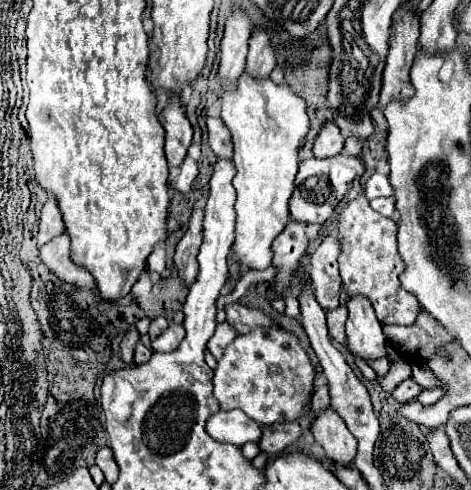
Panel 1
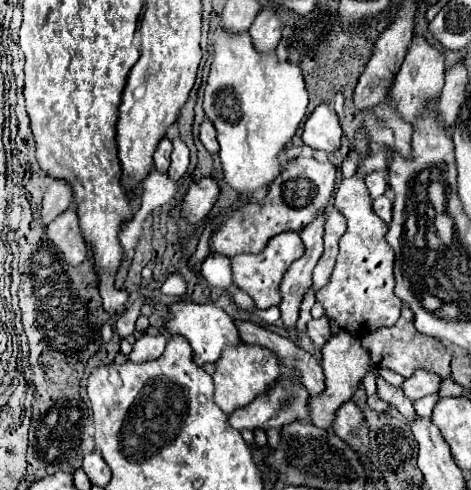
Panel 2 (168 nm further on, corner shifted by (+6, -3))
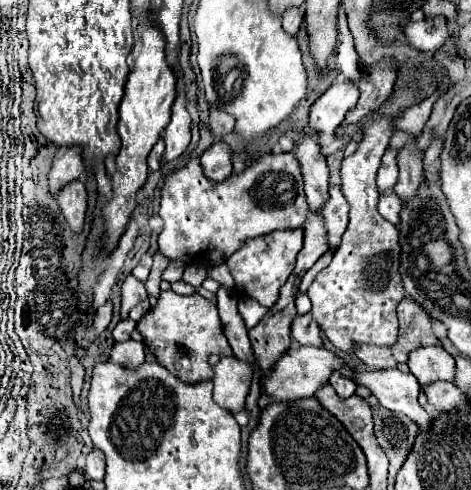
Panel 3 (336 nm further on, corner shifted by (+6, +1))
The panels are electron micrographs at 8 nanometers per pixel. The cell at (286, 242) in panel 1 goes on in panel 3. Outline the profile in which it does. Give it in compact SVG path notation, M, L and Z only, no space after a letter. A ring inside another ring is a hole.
M302 228L278 230L272 234L248 240L248 244L244 244L240 250L236 250L226 260L230 274L236 280L236 292L258 300L266 308L272 308L278 300L280 288L286 284L288 276L294 270L296 254L302 250L302 244L304 244L304 230Z

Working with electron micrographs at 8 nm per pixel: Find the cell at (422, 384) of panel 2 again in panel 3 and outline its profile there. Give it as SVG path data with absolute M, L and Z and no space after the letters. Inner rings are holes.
M442 346L418 348L416 352L410 352L408 368L422 388L438 380L454 380L454 358Z

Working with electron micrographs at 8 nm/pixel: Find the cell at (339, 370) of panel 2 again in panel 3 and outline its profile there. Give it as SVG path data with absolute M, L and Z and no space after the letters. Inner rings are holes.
M338 370L332 372L332 376L330 376L328 382L330 382L332 388L336 390L336 394L342 396L342 398L348 398L348 396L352 396L352 394L356 392L356 384L354 384L354 380L348 378L348 376L342 376Z

